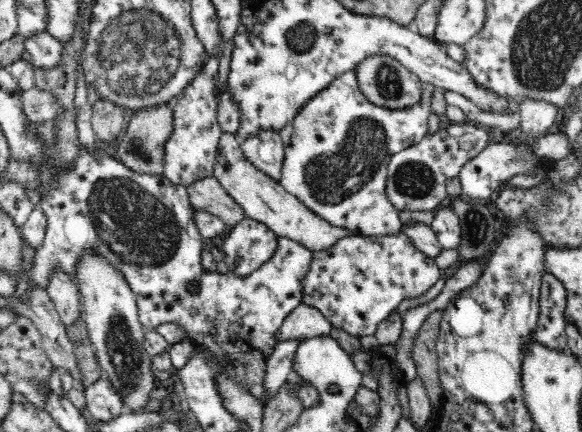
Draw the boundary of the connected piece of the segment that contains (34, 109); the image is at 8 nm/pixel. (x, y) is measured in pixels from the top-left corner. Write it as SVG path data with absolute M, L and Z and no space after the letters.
M33 86L21 93L21 110L30 123L49 122L57 118L62 109L51 94Z

